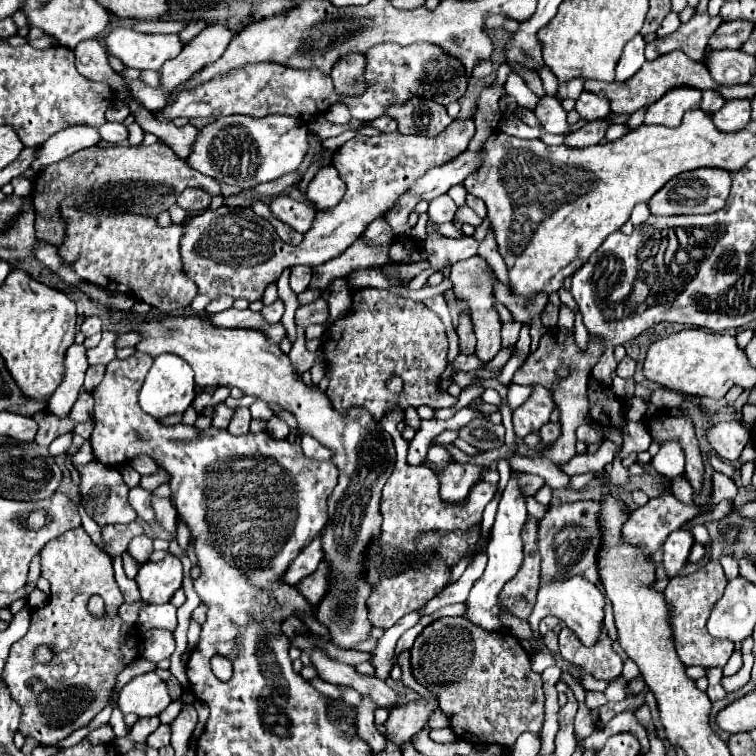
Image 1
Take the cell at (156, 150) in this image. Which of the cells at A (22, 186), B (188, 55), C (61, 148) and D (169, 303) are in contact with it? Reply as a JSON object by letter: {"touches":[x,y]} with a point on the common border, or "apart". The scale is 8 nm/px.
{"A":{"touches":[31,187]},"B":"apart","C":{"touches":[66,156]},"D":{"touches":[90,215]}}

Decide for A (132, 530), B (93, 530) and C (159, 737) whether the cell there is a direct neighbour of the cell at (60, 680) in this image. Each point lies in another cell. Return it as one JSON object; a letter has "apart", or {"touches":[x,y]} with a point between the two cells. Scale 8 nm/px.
{"A":{"touches":[106,553]},"B":{"touches":[90,536]},"C":"apart"}

